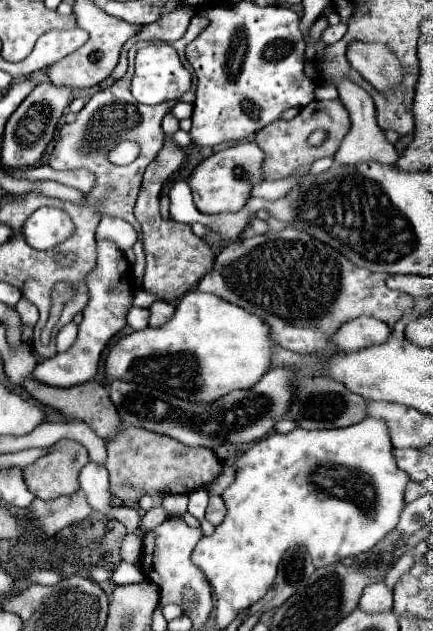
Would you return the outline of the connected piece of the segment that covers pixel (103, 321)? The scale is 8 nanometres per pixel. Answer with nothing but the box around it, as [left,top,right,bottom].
[33,241,135,387]

